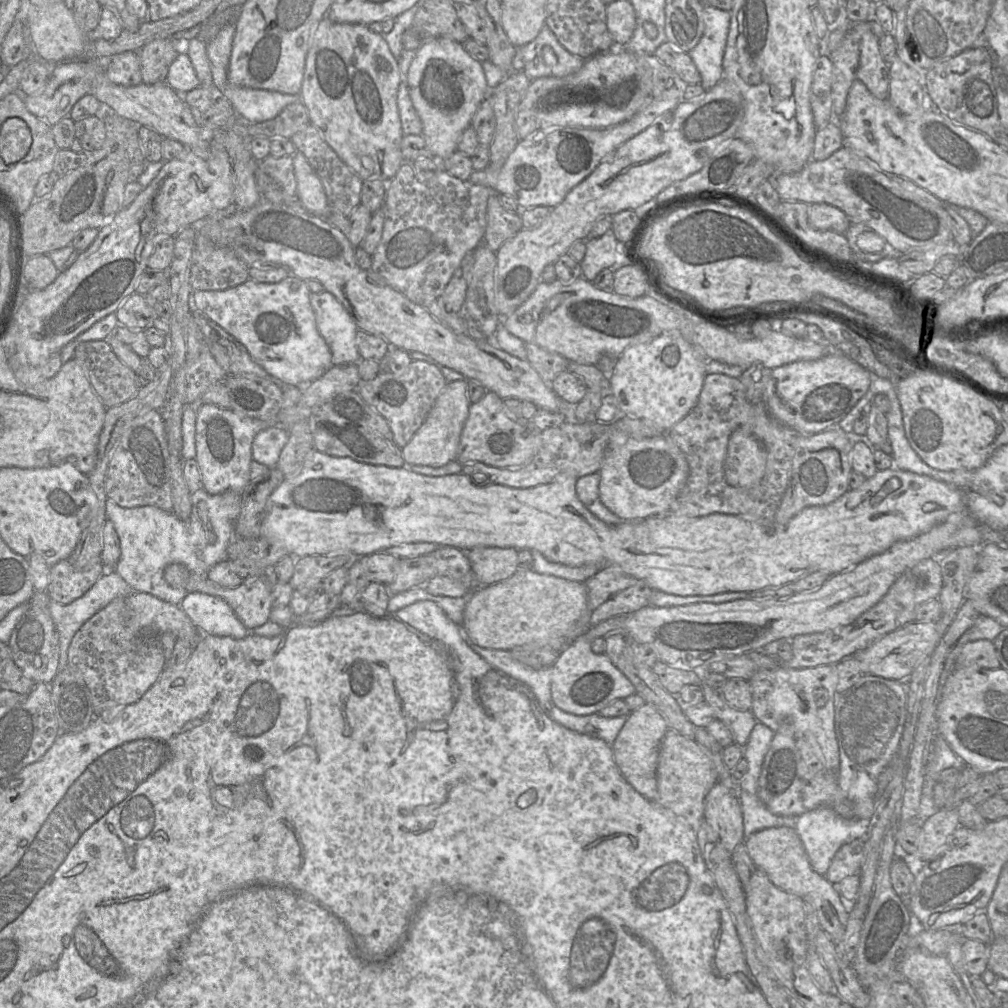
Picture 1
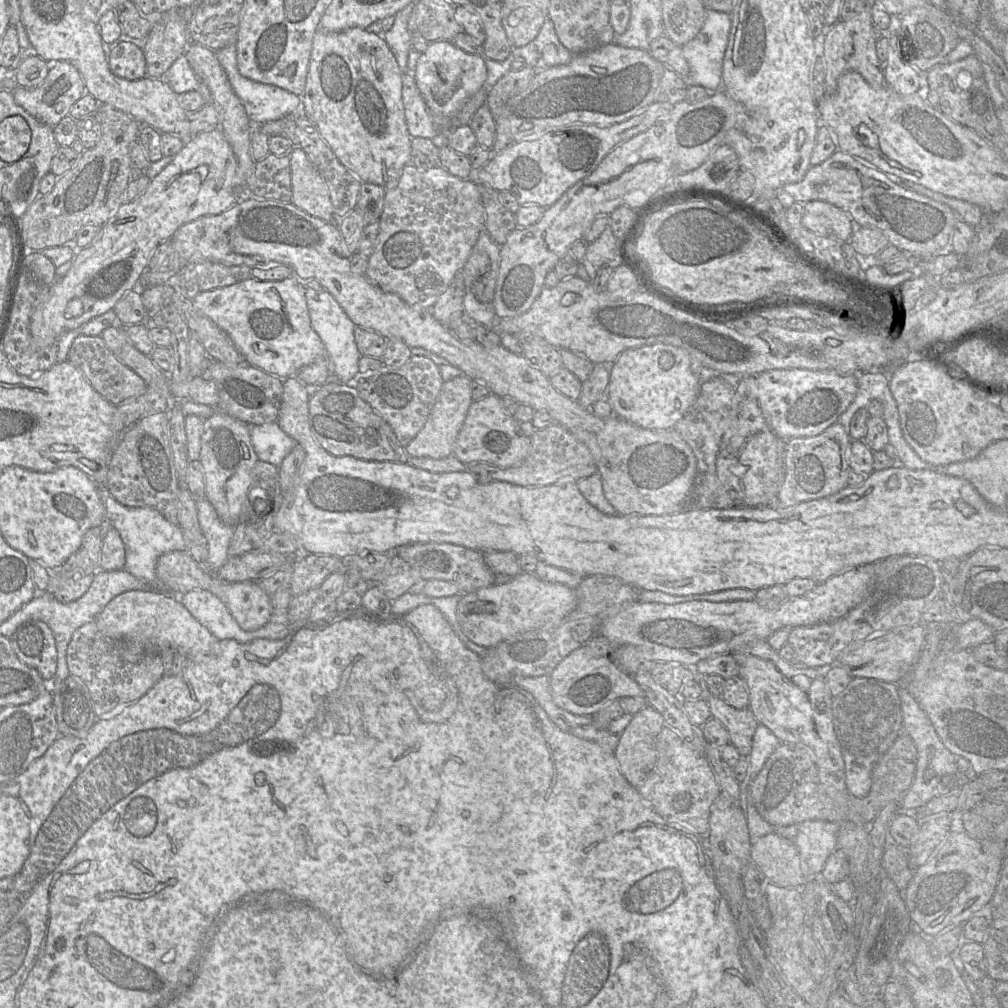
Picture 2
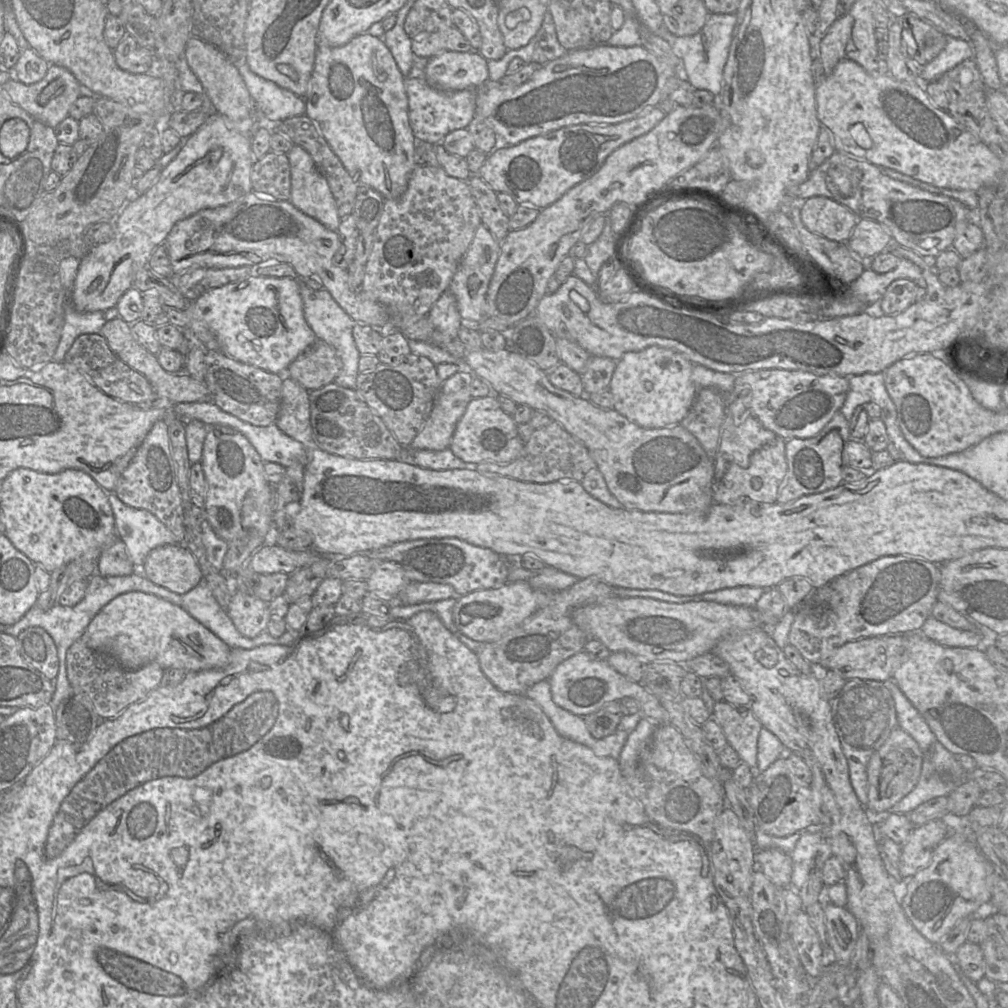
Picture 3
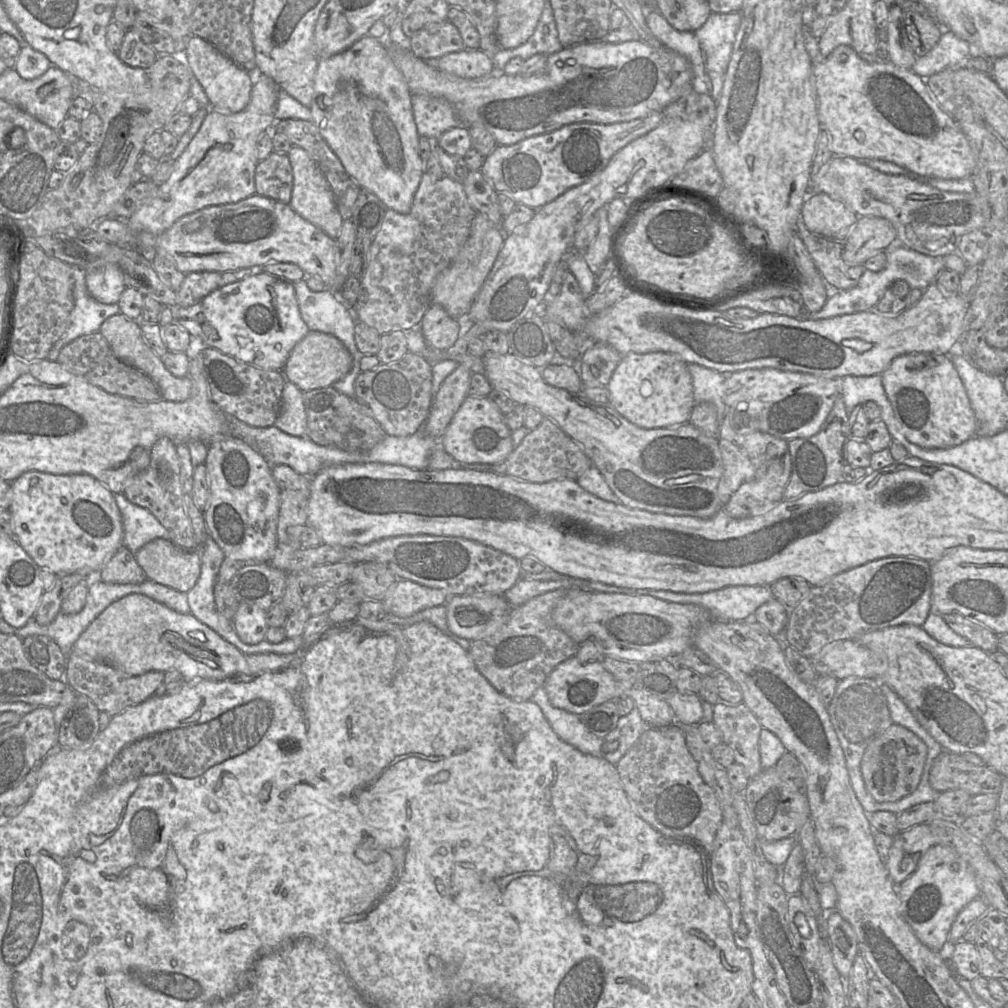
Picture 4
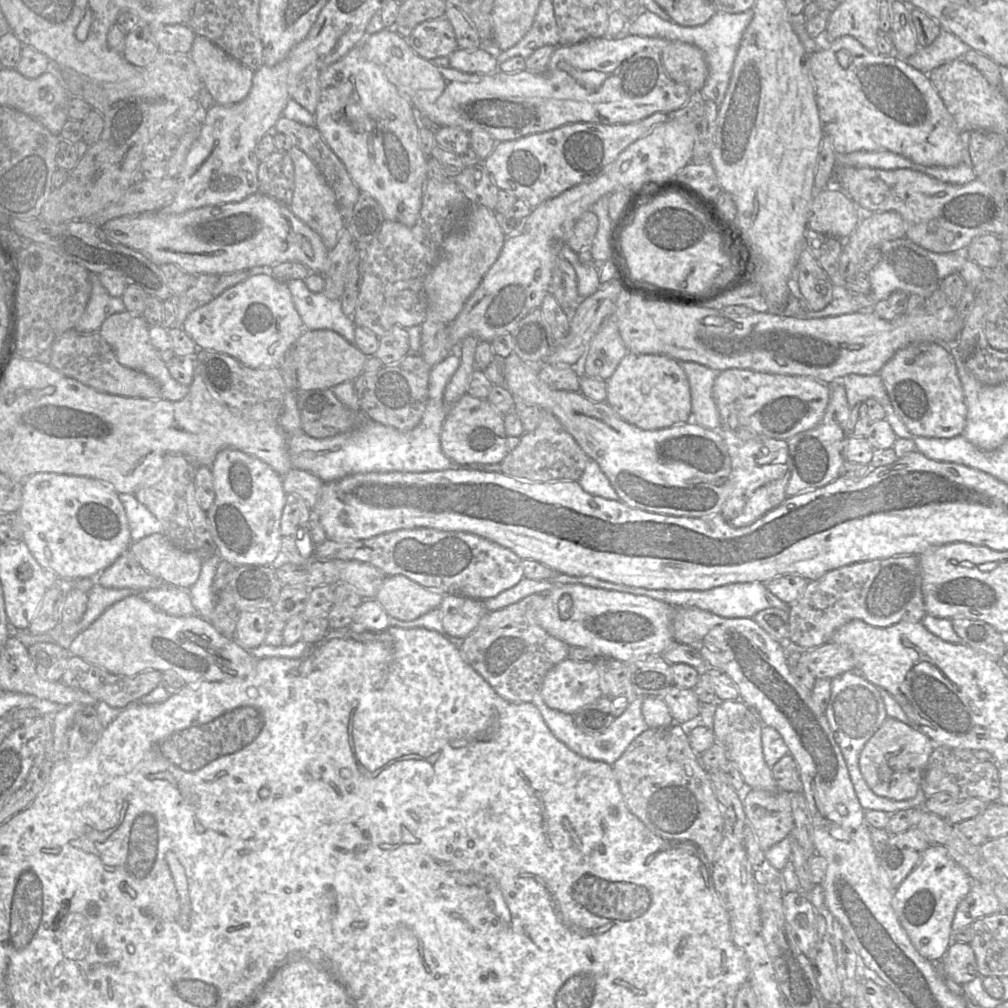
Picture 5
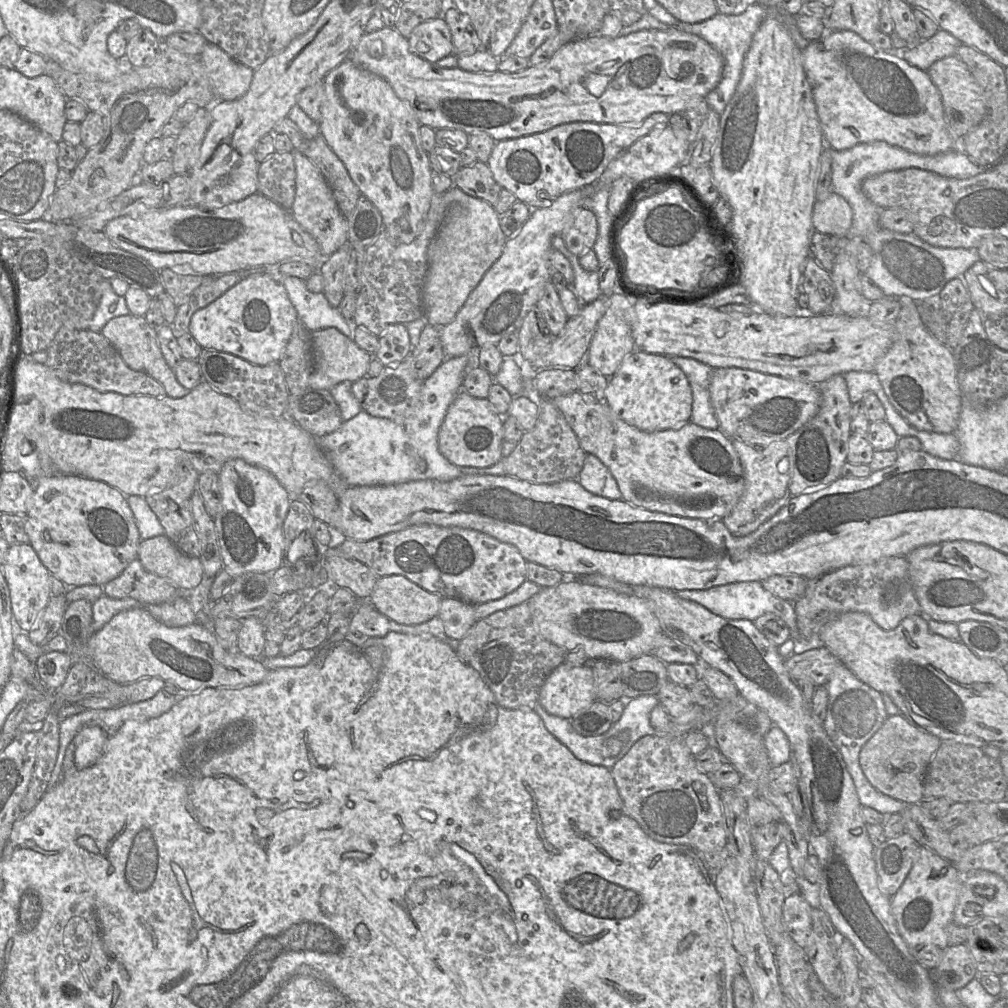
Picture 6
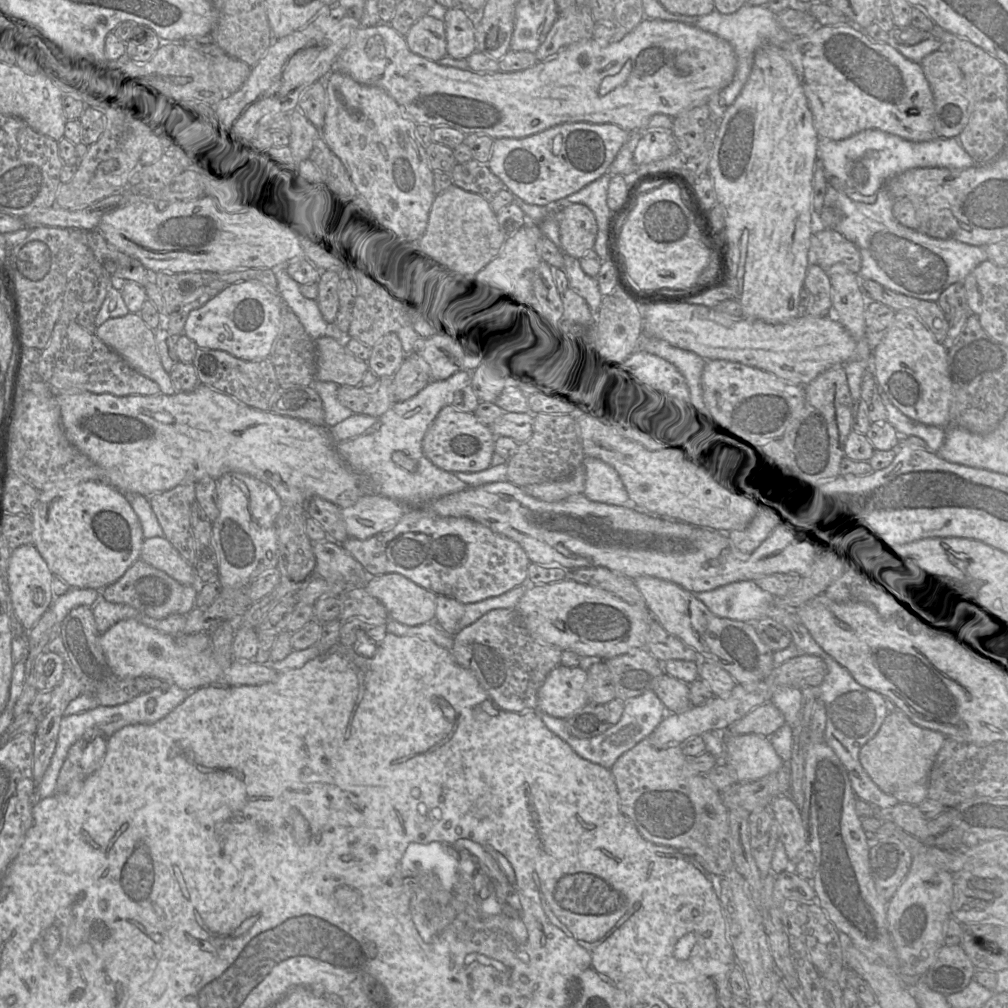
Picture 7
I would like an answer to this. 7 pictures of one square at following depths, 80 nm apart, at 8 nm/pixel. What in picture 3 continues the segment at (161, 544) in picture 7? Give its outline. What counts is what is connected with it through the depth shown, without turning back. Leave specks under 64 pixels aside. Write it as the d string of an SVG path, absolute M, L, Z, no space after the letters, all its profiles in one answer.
M178 544L162 545L146 556L141 573L156 585L184 595L203 579L193 554Z

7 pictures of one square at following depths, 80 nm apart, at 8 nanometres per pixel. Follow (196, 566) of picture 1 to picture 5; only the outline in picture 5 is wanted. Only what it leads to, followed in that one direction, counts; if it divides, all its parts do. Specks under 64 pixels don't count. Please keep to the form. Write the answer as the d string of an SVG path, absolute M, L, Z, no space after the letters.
M120 493L119 500L125 509L132 542L154 533L163 534L161 523L133 494Z

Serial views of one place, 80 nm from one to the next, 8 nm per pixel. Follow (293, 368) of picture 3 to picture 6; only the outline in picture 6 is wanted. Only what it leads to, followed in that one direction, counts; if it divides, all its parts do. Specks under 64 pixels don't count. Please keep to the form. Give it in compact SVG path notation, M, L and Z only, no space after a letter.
M334 327L312 332L311 341L314 365L309 376L308 386L314 389L330 390L342 381L354 382L366 376L369 363L375 356L361 349L353 340Z

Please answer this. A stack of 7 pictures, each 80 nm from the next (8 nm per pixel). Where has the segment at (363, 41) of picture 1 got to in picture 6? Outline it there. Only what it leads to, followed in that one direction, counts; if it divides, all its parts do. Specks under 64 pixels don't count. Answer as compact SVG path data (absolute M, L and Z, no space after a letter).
M350 59L341 62L337 67L331 70L323 79L325 91L324 99L321 106L321 119L319 121L319 130L321 136L327 145L337 155L346 167L352 181L359 189L360 193L365 196L380 212L383 221L383 230L397 242L409 244L421 232L423 221L430 207L431 197L434 193L431 181L431 165L428 153L421 146L419 129L420 123L417 120L411 107L401 100L394 92L391 85L382 77L356 66Z

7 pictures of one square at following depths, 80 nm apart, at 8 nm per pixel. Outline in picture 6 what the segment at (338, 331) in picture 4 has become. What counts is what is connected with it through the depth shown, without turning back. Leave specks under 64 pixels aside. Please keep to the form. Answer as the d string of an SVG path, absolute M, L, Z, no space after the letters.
M278 266L277 267L255 267L255 268L266 268L265 273L268 273L271 276L280 277L280 281L285 287L288 297L297 312L298 319L305 325L305 327L310 332L314 332L324 328L334 327L338 329L346 337L353 340L355 325L351 321L347 321L342 316L338 308L332 307L329 304L323 292L312 293L306 288L306 283L304 280L294 276L280 275L278 272Z

